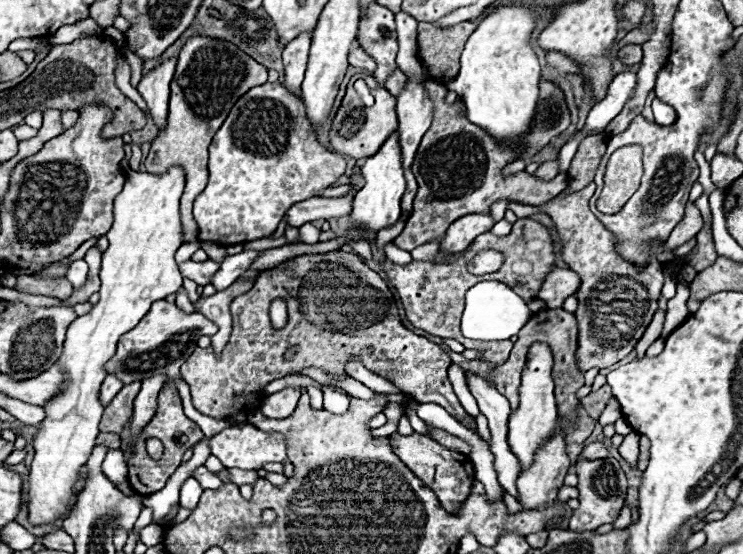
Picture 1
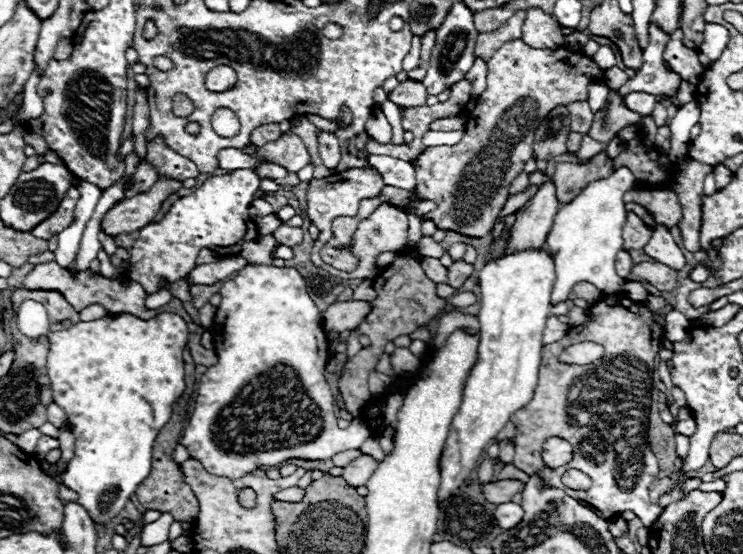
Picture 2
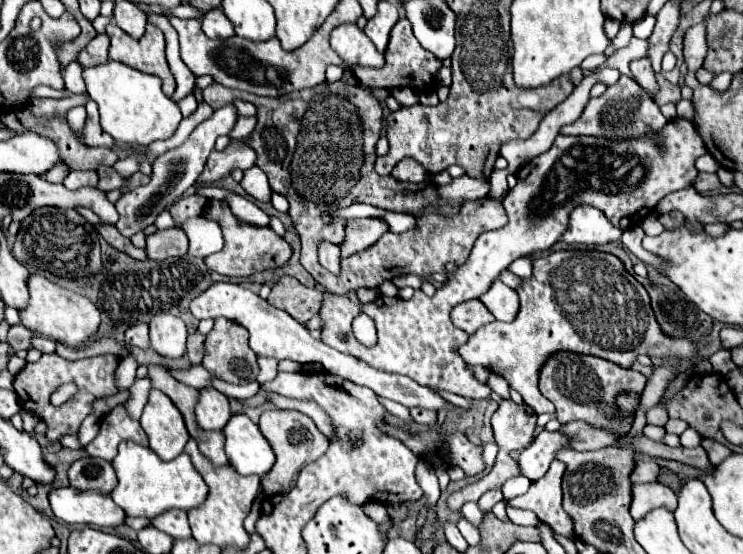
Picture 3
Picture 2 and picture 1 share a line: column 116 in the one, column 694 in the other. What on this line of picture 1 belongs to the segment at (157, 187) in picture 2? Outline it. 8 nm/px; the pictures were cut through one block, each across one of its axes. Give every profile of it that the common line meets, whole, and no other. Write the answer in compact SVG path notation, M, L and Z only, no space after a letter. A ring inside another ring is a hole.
M688 202L688 204L686 204L686 214L684 214L682 222L672 230L670 238L666 240L666 248L668 248L668 250L674 250L674 248L678 248L680 244L688 242L690 238L694 238L694 236L700 232L702 224L704 224L704 220L702 220L700 210L694 206L694 202Z

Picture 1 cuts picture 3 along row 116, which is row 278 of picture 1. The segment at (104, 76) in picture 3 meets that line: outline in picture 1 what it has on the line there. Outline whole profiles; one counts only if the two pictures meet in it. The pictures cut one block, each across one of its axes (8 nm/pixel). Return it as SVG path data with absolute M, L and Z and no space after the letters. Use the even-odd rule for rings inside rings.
M180 166L164 174L130 170L122 194L114 200L114 224L106 234L110 246L102 252L100 302L94 304L90 314L76 318L68 326L64 352L58 362L66 368L70 382L62 394L44 406L46 418L40 422L34 438L34 460L28 486L28 520L34 526L58 518L62 520L70 514L66 504L72 498L72 486L78 482L80 468L94 448L104 410L98 400L100 384L106 378L104 364L114 356L120 336L130 332L156 300L164 300L182 288L182 276L174 254L184 244L180 220L184 184L186 178Z

